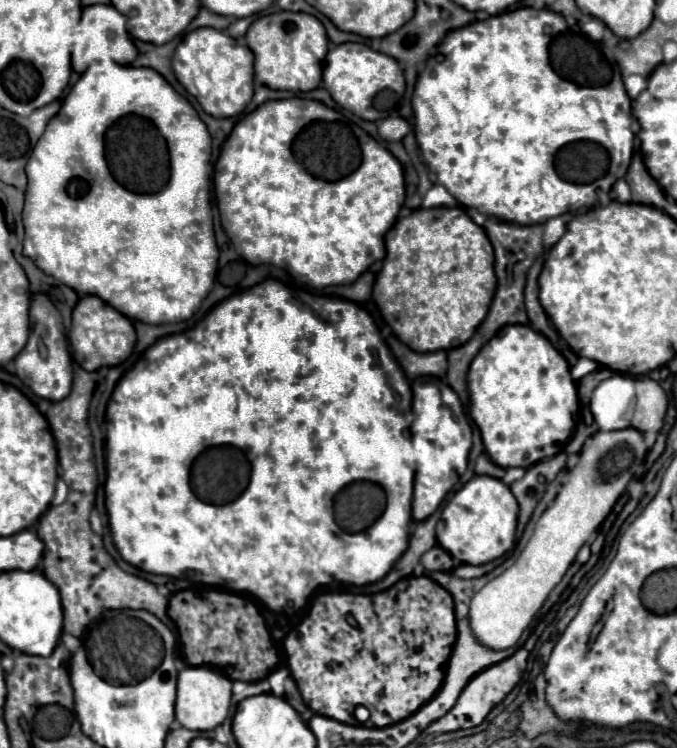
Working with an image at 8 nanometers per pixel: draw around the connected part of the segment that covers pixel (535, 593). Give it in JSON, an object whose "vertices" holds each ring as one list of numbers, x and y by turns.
{"vertices":[[631,427,621,429,621,431,609,431,609,433,599,431,585,441,581,455,579,455,579,463,569,471,569,481,563,485,563,489,557,495,557,499,553,501,553,505,547,507,547,511,539,517,535,531,527,543,527,547,517,557,517,561,507,571,503,571,499,577,491,579,479,593,473,595,471,605,469,605,469,627,471,627,473,637,479,643,483,643,487,649,503,651,503,649,513,647,519,641,519,637,529,627,541,609,541,605,545,603,551,589,561,581,561,577,573,563,573,559,575,559,577,551,583,547,583,543,593,542,596,539,600,527,612,512,617,500,626,491,627,483,635,478,631,469,635,469,643,463,645,453,647,453,647,447,645,447,643,435,639,435,639,431,635,431]]}

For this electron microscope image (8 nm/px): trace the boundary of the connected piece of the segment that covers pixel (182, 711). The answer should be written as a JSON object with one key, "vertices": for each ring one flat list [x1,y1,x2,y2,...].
{"vertices":[[185,667,177,679,177,703,175,719,181,727,193,731,211,731,221,725,229,713,231,703,231,679,209,667]]}

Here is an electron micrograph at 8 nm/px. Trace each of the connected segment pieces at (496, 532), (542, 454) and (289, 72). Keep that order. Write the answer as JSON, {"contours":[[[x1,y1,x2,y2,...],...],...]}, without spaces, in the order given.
{"contours":[[[475,475,453,499,445,505,441,521,437,523,437,541,439,545,461,563,483,565,505,555,515,543,519,505,511,489,495,477]],[[507,325,495,339,491,339,485,349,481,349,471,361,469,375,469,415,477,423,487,455,499,467,523,467,553,457,563,451,571,437,575,415,579,411,577,384,569,375,569,364,562,353,547,337,533,331,527,325]],[[291,11,265,15,249,27,245,41,254,55,254,85,265,85,277,91,313,91,321,85,329,41,317,17]]]}

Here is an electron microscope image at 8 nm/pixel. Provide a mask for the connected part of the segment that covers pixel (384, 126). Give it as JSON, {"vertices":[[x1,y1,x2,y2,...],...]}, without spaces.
{"vertices":[[387,117,377,125,379,125,379,135,385,141,401,141,411,131,409,123,403,117]]}

